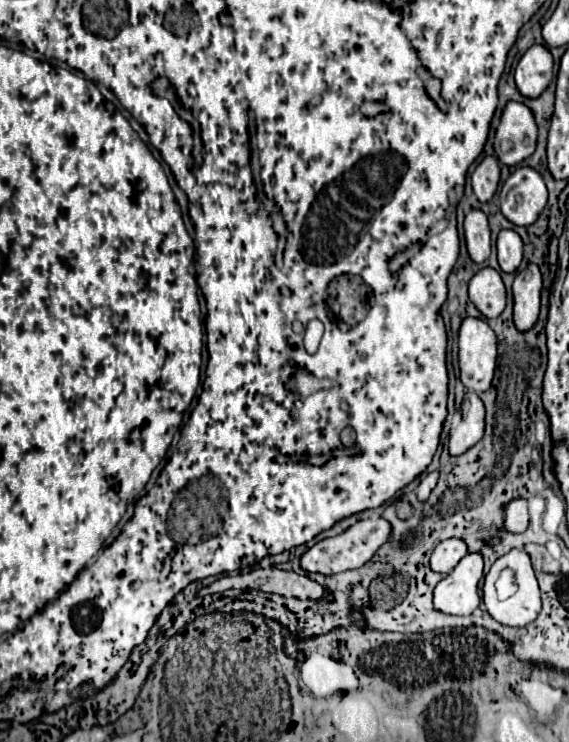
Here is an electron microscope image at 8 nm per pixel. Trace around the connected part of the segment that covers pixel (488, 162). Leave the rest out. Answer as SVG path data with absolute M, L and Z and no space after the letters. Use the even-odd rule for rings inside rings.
M486 157L476 171L472 173L472 189L474 195L478 197L480 203L486 203L492 199L492 195L498 189L498 181L500 181L500 167L498 167L498 159L496 157Z

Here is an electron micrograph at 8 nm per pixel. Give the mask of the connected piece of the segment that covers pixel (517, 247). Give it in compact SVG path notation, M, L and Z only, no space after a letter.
M502 229L496 239L496 249L498 249L500 269L504 273L514 273L520 267L522 251L524 251L520 235L512 229Z

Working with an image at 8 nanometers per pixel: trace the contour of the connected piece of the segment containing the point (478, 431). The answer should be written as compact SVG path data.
M466 393L450 435L448 453L452 457L466 453L472 445L476 445L482 439L482 435L484 435L484 405L476 393Z

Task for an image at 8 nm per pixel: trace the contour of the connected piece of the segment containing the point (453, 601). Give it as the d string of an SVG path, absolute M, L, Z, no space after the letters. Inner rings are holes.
M468 553L460 563L436 585L434 607L448 615L472 615L478 605L478 581L482 579L482 553Z

